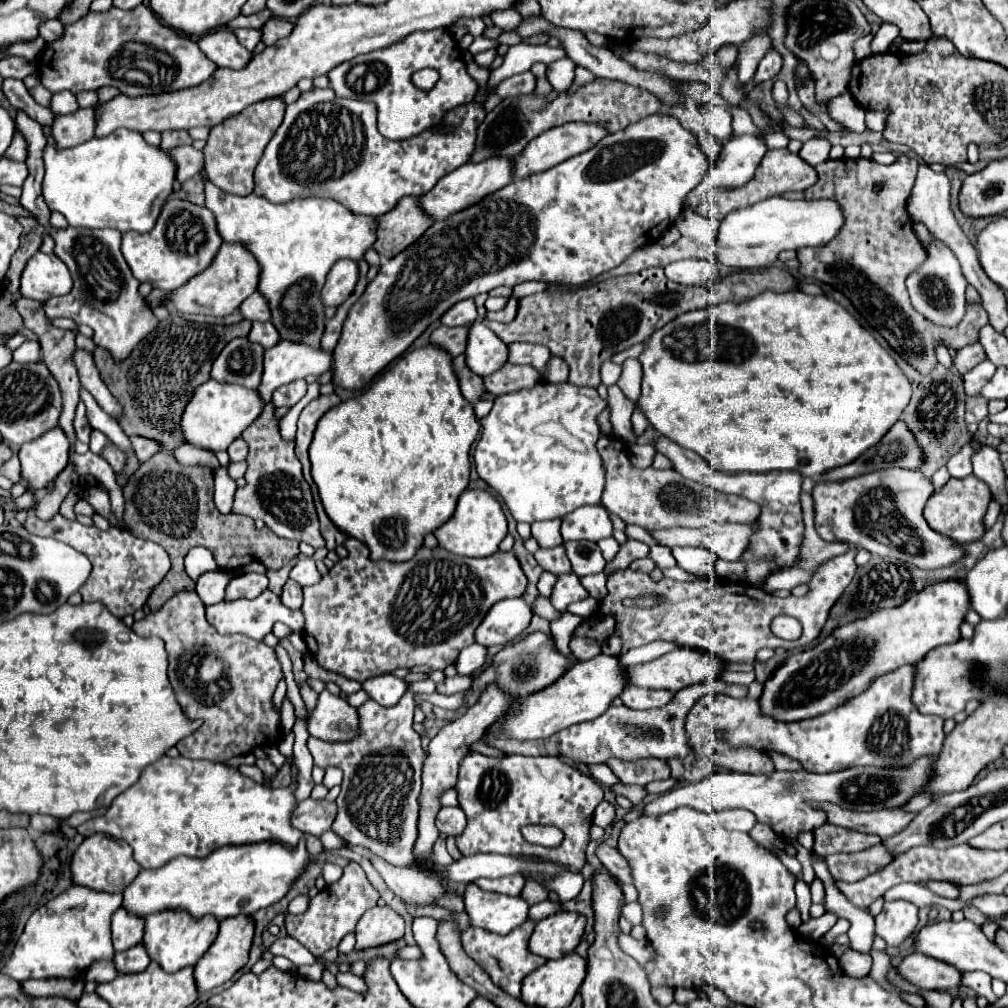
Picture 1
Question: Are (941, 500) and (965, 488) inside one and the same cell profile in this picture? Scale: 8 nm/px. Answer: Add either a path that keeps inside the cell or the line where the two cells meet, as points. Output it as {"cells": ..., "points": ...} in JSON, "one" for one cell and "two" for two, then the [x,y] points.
{"cells":"one","points":[[957,501]]}

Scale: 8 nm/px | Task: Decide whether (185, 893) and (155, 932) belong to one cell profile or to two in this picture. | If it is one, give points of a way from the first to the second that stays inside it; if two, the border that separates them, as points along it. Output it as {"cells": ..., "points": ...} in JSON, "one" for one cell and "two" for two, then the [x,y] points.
{"cells":"two","points":[[145,918],[148,918],[152,913],[158,913],[158,911],[165,911],[166,909],[185,909],[195,918],[201,918]]}

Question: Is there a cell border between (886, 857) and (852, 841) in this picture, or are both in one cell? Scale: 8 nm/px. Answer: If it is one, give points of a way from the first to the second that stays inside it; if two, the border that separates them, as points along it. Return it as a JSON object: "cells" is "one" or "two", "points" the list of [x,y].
{"cells":"two","points":[[824,857],[840,853],[854,854],[858,851],[865,851],[866,849],[873,847],[874,845],[879,845],[880,843],[883,843]]}

